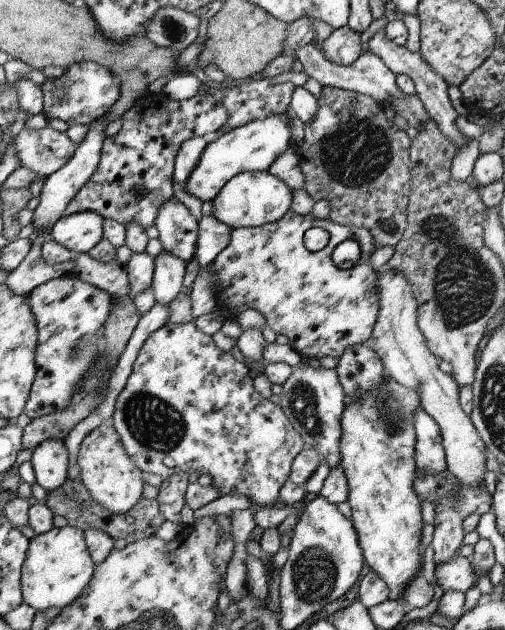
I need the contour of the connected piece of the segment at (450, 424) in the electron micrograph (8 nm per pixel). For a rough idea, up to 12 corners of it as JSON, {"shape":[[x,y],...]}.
{"shape":[[378,272],[371,347],[418,391],[449,471],[480,488],[487,449],[418,326],[403,274]]}

